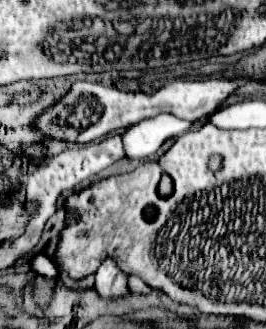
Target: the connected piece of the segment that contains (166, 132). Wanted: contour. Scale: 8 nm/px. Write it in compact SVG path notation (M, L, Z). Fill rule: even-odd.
M161 114L139 124L129 126L123 132L125 156L131 160L143 160L155 154L167 138L177 138L191 128L187 120L179 120L171 114Z

